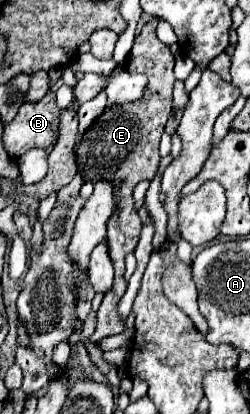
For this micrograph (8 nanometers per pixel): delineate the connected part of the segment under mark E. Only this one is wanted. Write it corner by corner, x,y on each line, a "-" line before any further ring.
153,16
141,28
139,36
134,40
129,56
125,60
125,68
129,72
139,72
139,74
145,74
149,78
143,96
135,102
129,102
129,104
113,104
111,108
105,108
103,114
89,126
89,132
85,132
81,136
79,144
75,148
79,174
85,180
93,180
93,182
107,180
115,188
115,212
107,222
107,246
109,246
109,256
111,256
113,266
115,266
115,282
113,282
111,290
107,290
107,294
105,294
105,298
97,310
95,332
89,336
89,342
85,344
93,364
107,376
113,390
119,388
117,368
103,360
103,352
95,346
95,342
105,338
105,336
119,334
125,330
123,320
117,316
117,302
127,288
127,282
123,278
125,256
135,250
135,246
139,242
141,228
143,228
143,224
135,212
131,192
133,192
137,182
153,180
153,176
159,168
159,160
161,160
159,138
161,138
165,122
171,114
171,96
173,96
173,84
175,84
175,74
173,74
175,58
173,58
169,46
160,42
157,34
155,34
159,22
161,22
161,18

